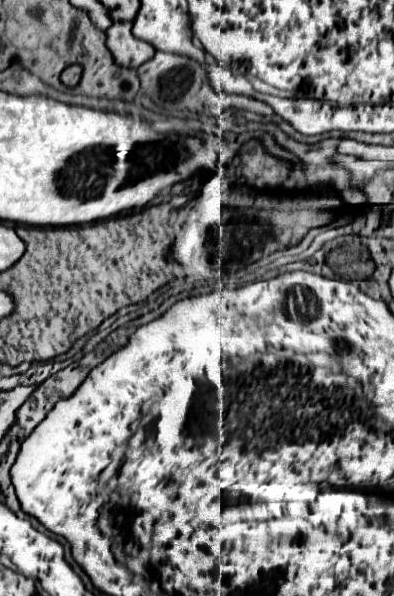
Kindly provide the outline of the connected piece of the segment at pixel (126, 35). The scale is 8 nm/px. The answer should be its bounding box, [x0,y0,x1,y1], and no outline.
[106,22,156,68]

